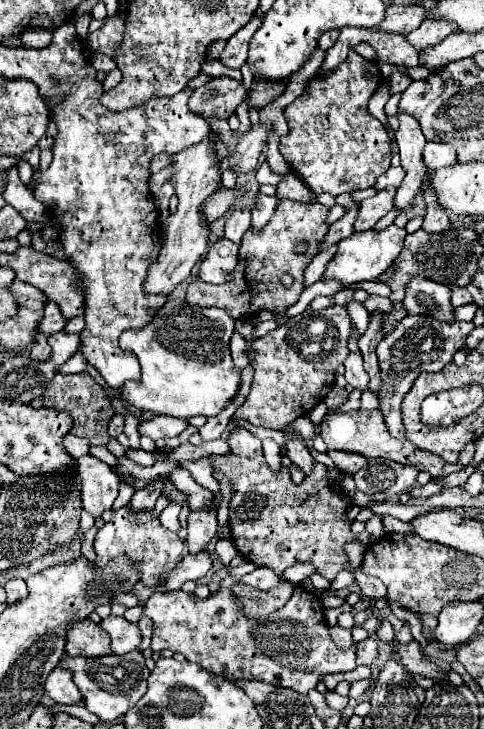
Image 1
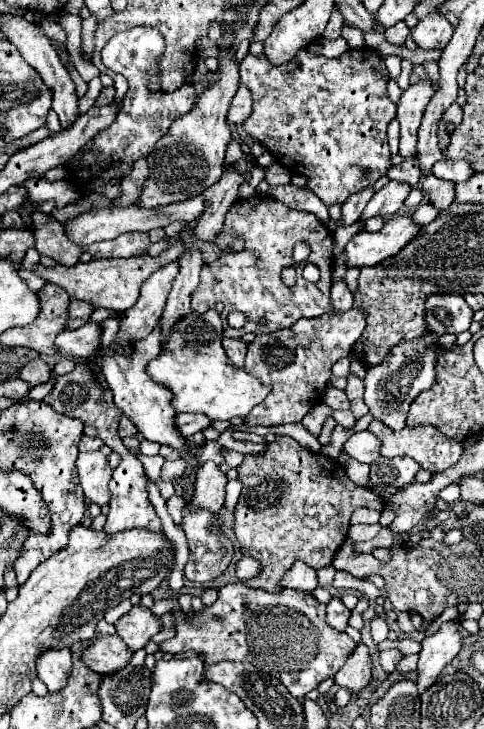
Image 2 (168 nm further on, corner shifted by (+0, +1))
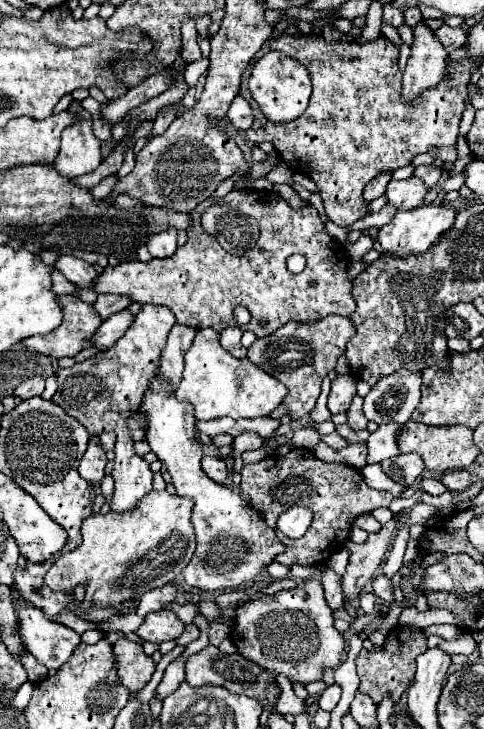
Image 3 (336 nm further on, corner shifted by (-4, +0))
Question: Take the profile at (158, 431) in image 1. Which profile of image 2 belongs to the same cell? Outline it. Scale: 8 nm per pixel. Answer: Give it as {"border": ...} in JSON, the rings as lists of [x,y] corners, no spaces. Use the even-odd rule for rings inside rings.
{"border":[[[178,414],[178,416],[176,416],[176,424],[178,424],[180,432],[182,432],[186,438],[190,438],[190,436],[194,436],[196,432],[202,432],[202,430],[210,428],[210,426],[212,426],[212,420],[206,418],[204,414]]]}

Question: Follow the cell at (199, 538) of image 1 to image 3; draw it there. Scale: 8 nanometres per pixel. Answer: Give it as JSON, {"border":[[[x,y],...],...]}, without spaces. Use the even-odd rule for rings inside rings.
{"border":[[[204,457],[204,459],[202,459],[202,469],[204,469],[204,473],[206,473],[212,481],[216,481],[216,483],[220,483],[220,485],[224,485],[226,479],[228,479],[226,463],[224,463],[222,459],[218,459],[218,457]]]}

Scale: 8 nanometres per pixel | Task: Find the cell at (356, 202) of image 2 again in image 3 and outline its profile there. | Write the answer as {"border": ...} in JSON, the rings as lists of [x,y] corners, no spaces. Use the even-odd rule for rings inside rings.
{"border":[[[382,173],[382,175],[374,177],[374,179],[364,187],[364,201],[370,203],[370,201],[374,201],[376,197],[382,197],[384,191],[386,191],[388,181],[390,181],[390,173]]]}

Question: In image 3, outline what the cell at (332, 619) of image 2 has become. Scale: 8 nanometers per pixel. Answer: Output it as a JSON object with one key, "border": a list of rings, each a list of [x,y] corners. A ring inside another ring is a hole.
{"border":[[[332,569],[322,571],[322,587],[324,587],[324,593],[326,593],[328,607],[332,611],[342,611],[346,607],[344,605],[344,591],[342,591],[340,577]]]}

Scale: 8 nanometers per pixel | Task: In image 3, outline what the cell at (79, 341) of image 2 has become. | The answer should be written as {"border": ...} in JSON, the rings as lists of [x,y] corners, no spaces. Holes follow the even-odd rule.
{"border":[[[126,309],[110,315],[106,321],[102,321],[98,331],[94,333],[94,339],[90,339],[90,345],[92,347],[112,347],[126,333],[132,321],[134,321],[134,315],[130,315]]]}

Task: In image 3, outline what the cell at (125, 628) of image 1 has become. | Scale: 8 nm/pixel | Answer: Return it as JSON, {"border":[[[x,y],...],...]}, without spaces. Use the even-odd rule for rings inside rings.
{"border":[[[150,611],[144,623],[138,627],[136,635],[150,643],[172,641],[184,631],[184,623],[172,611]]]}

